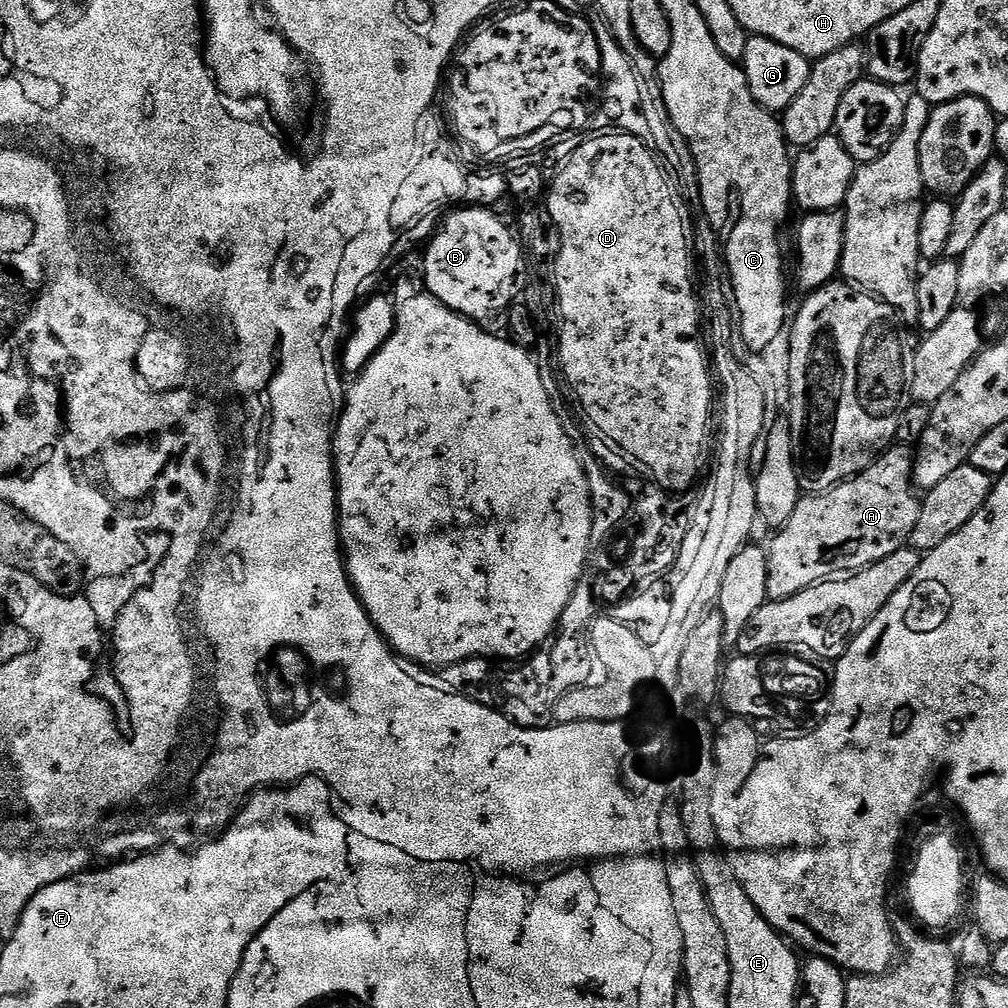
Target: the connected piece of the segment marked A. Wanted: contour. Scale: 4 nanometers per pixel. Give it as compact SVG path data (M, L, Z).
M893 443L865 472L836 484L825 492L801 495L790 522L775 533L772 545L767 545L768 577L766 590L769 600L785 600L822 580L837 574L848 574L853 570L869 568L874 562L894 554L894 550L905 547L918 526L921 497L912 483L912 461L914 452L907 444Z

